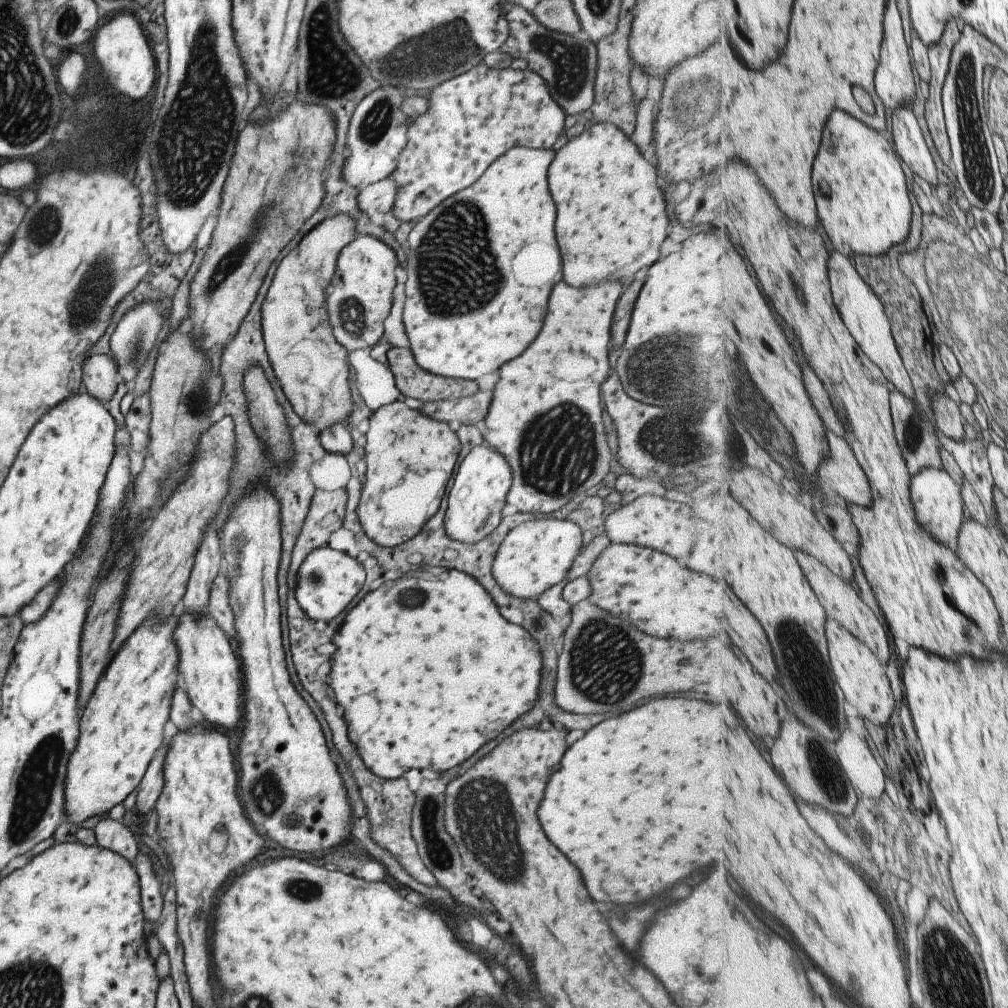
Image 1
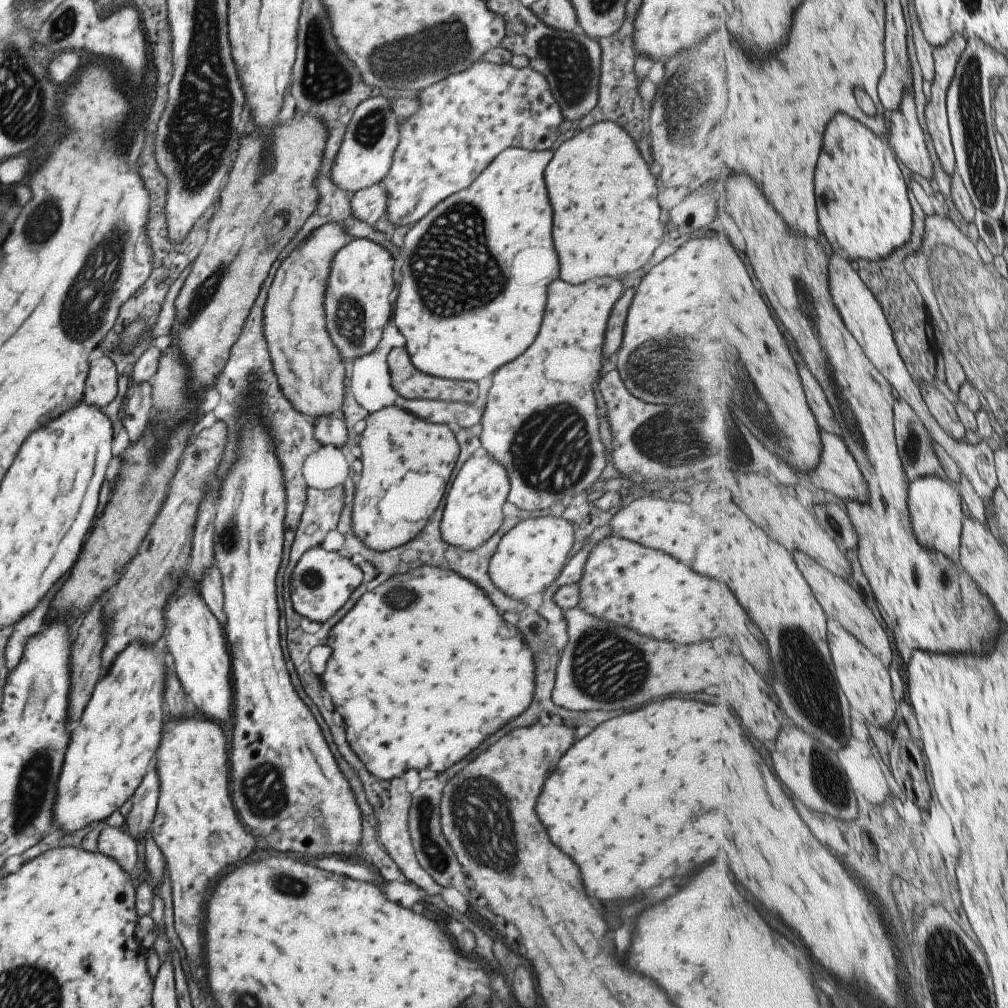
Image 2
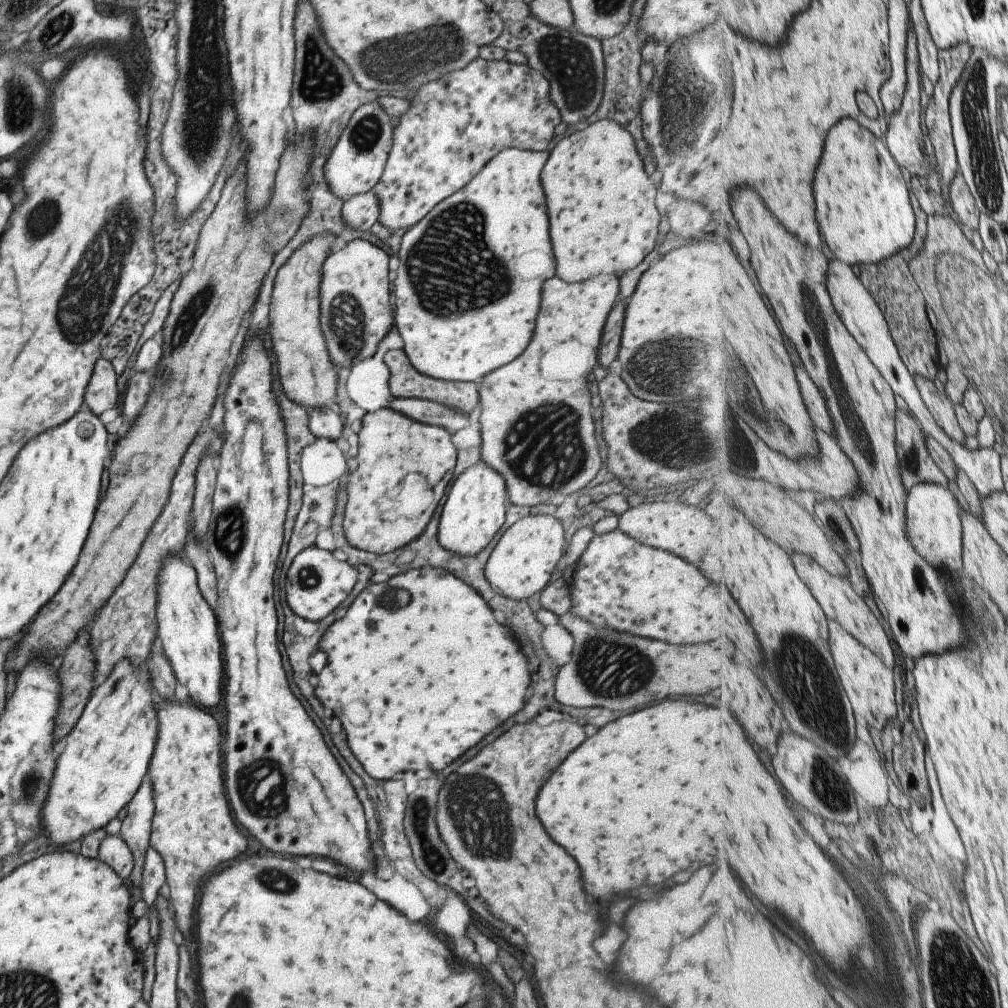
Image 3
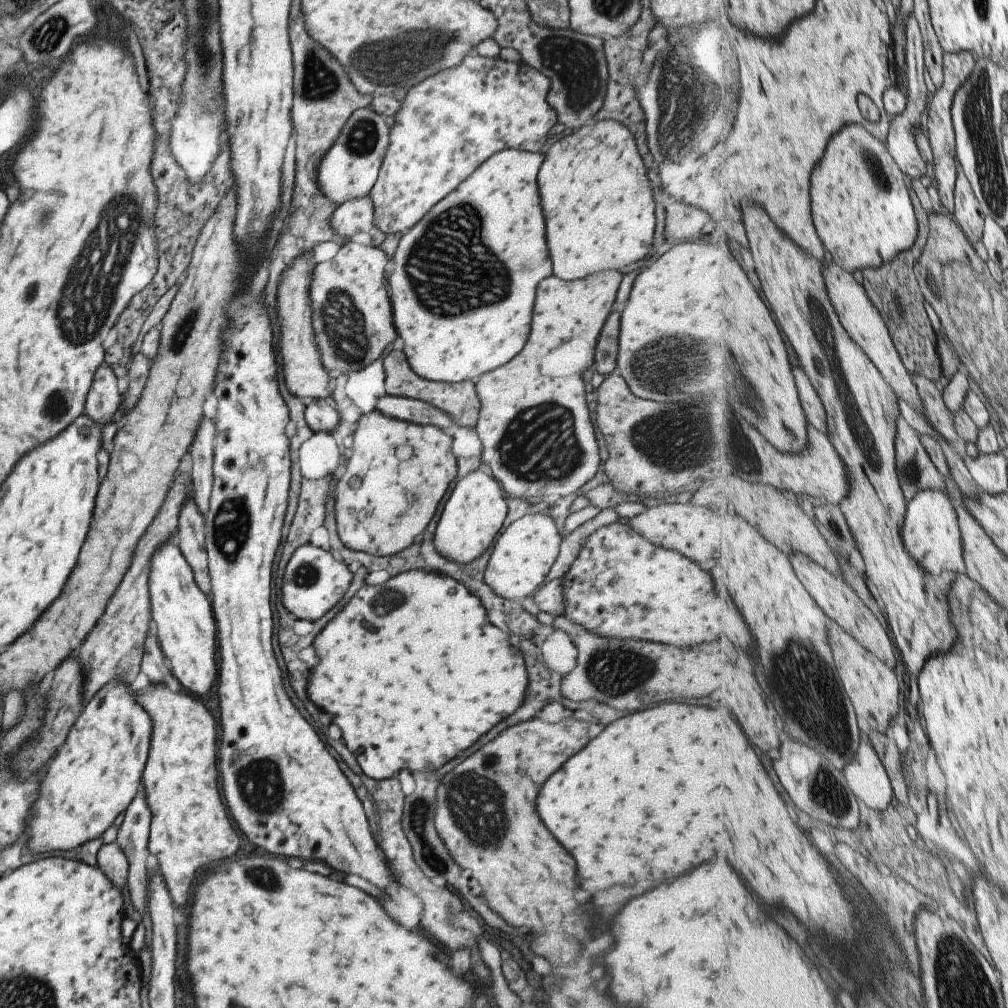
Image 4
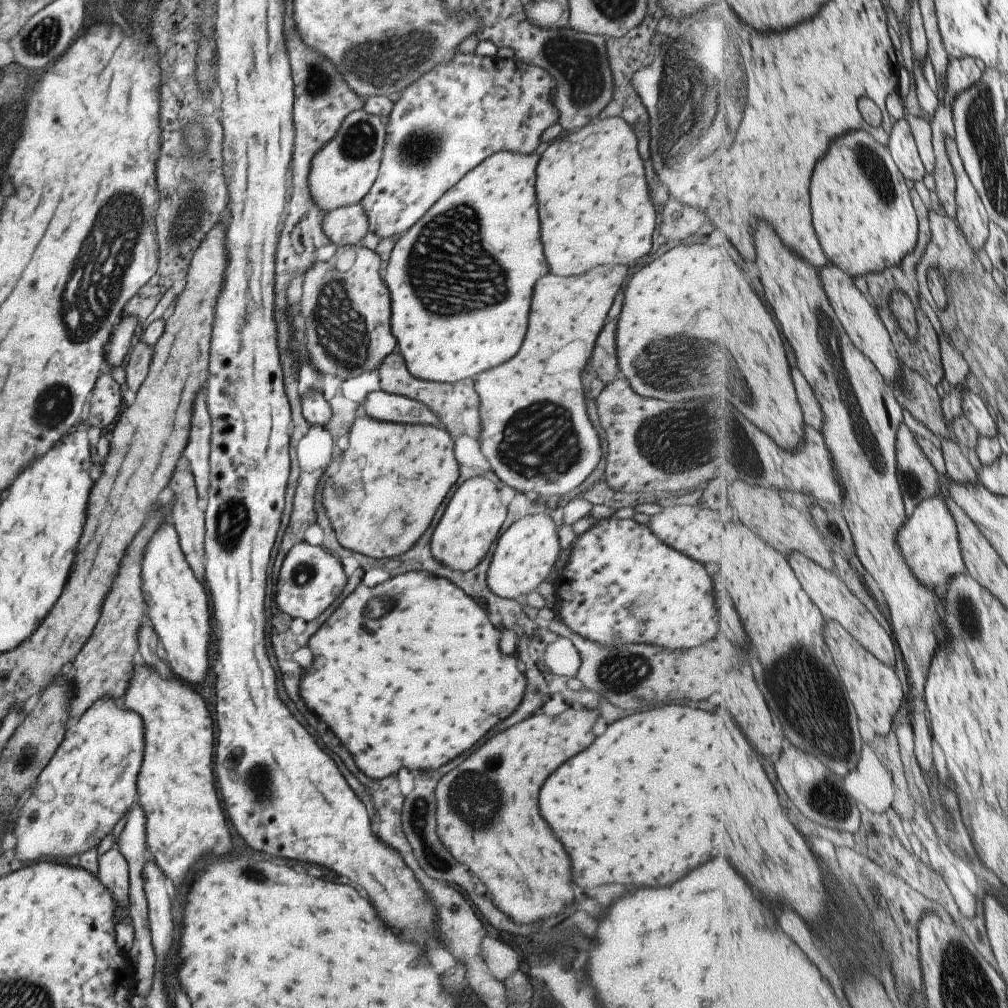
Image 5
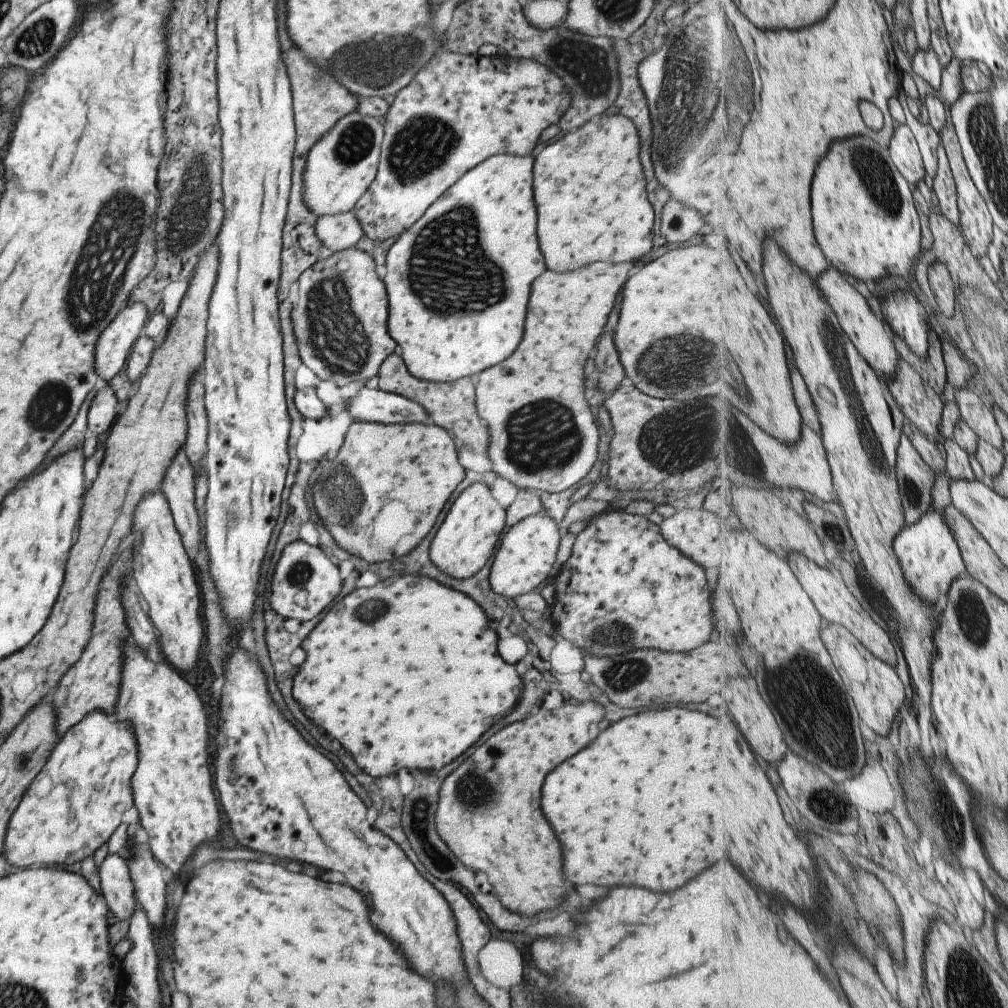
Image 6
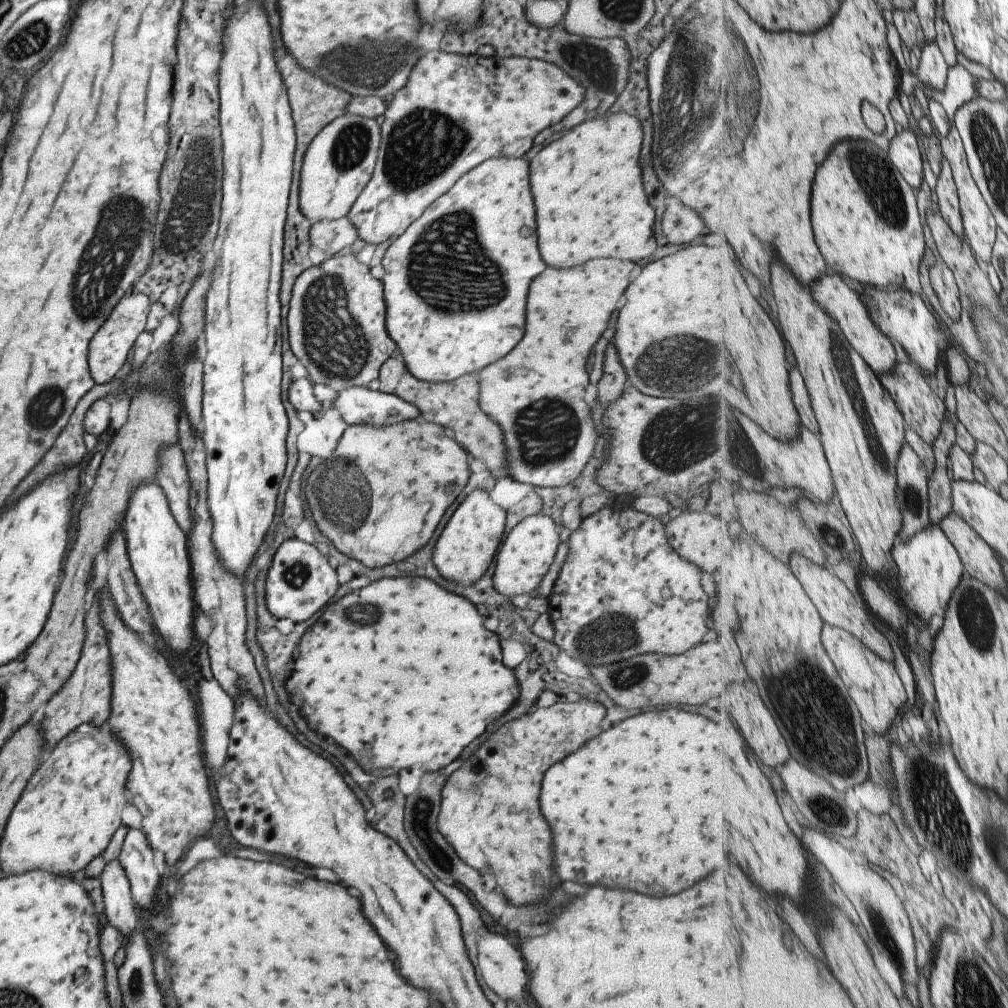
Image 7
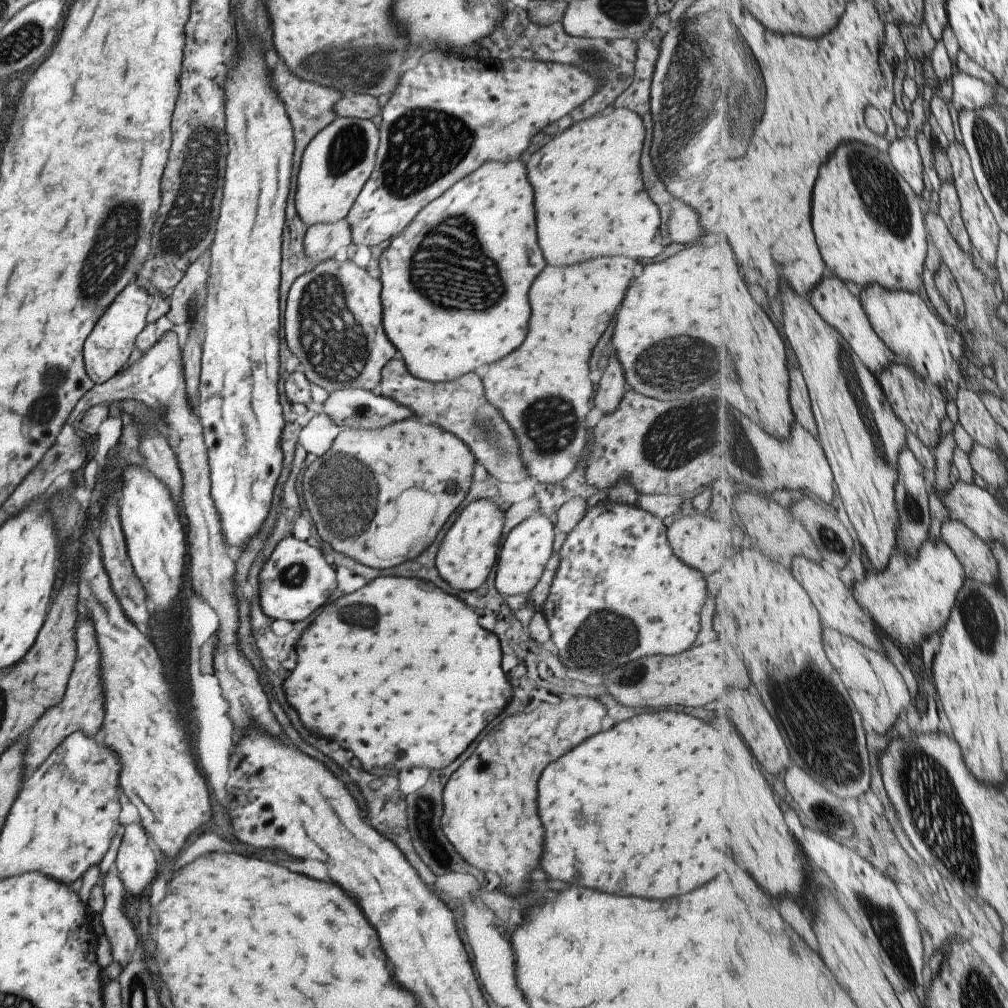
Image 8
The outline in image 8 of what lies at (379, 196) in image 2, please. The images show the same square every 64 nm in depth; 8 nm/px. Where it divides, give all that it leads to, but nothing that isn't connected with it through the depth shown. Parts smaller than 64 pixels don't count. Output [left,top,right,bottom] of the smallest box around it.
[303,219,353,261]

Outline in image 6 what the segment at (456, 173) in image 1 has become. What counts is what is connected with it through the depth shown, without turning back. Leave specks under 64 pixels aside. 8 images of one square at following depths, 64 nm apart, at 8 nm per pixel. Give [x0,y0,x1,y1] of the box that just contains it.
[352,51,570,242]

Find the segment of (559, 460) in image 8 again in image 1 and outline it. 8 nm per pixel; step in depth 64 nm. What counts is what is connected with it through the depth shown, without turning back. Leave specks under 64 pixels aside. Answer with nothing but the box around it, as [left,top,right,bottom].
[482,280,624,515]

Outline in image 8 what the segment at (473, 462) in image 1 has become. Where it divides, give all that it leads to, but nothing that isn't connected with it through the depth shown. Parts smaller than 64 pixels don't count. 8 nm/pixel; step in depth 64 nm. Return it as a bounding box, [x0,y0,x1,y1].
[435,499,505,591]

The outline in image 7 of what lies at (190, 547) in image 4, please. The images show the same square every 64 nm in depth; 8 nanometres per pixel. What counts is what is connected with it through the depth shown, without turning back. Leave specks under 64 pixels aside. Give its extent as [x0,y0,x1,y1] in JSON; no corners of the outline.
[156,445,192,535]

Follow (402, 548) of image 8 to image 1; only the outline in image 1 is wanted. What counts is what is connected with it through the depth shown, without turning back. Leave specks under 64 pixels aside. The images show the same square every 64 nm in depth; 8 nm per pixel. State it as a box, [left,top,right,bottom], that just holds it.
[358,401,461,547]

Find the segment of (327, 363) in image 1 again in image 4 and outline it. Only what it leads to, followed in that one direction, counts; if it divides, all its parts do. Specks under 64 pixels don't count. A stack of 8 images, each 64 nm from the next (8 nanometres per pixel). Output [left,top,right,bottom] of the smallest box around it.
[276,250,330,401]

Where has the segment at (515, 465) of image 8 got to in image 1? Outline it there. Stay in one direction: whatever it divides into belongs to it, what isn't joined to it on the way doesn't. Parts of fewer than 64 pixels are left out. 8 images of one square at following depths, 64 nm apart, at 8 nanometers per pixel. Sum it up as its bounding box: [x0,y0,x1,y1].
[386,347,478,402]

